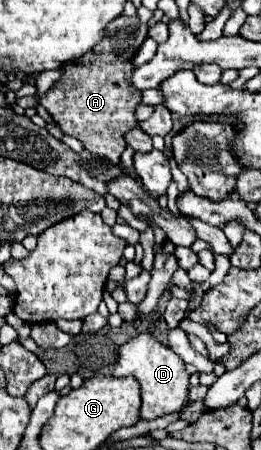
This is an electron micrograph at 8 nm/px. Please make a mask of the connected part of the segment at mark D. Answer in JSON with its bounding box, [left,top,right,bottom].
[113,333,189,419]

